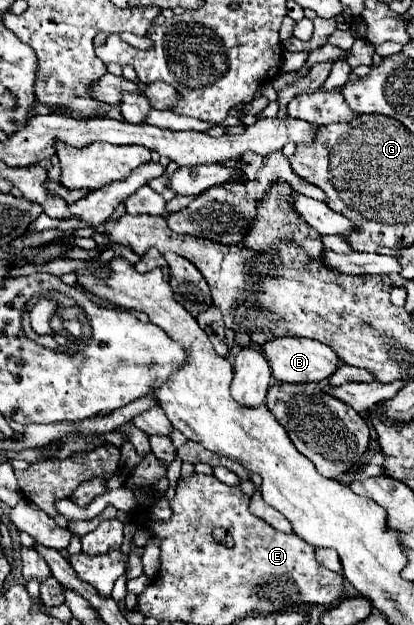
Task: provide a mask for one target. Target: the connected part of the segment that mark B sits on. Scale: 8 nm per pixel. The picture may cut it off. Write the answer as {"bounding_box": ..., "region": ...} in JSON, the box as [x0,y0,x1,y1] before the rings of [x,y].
{"bounding_box":[262,337,340,383],"region":[[[284,337],[284,339],[264,343],[262,351],[272,367],[272,375],[280,383],[320,383],[332,377],[340,365],[340,359],[338,355],[334,355],[334,349],[322,345],[320,341],[312,341],[312,339]]]}

